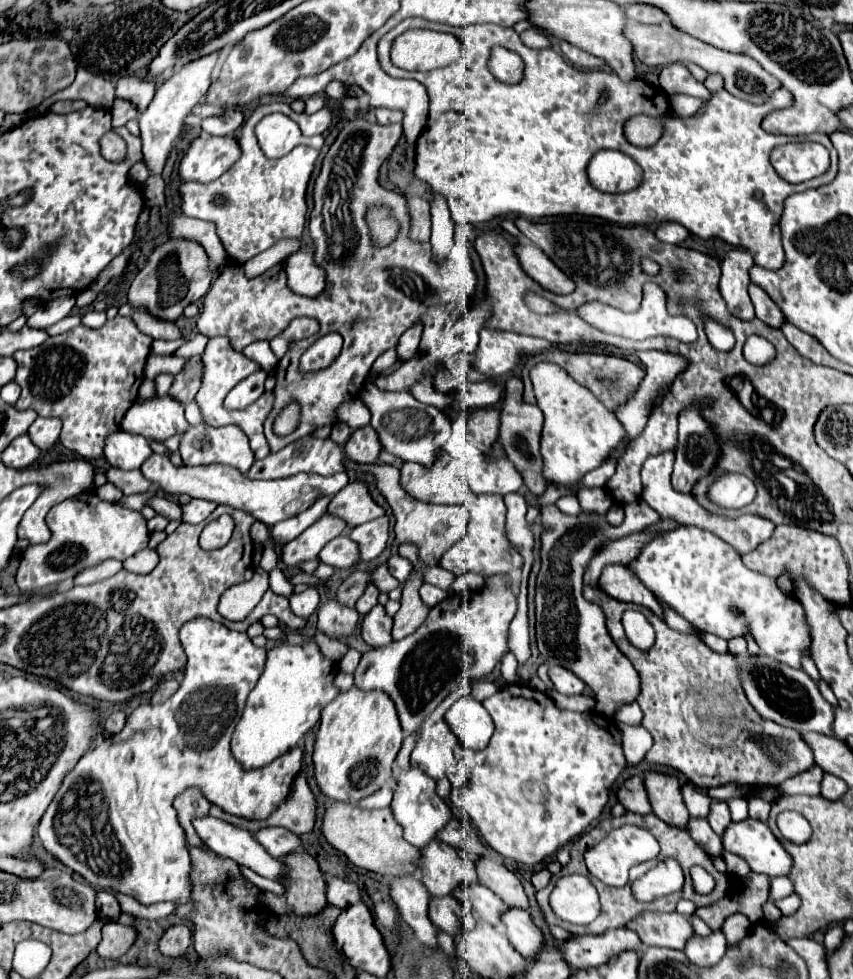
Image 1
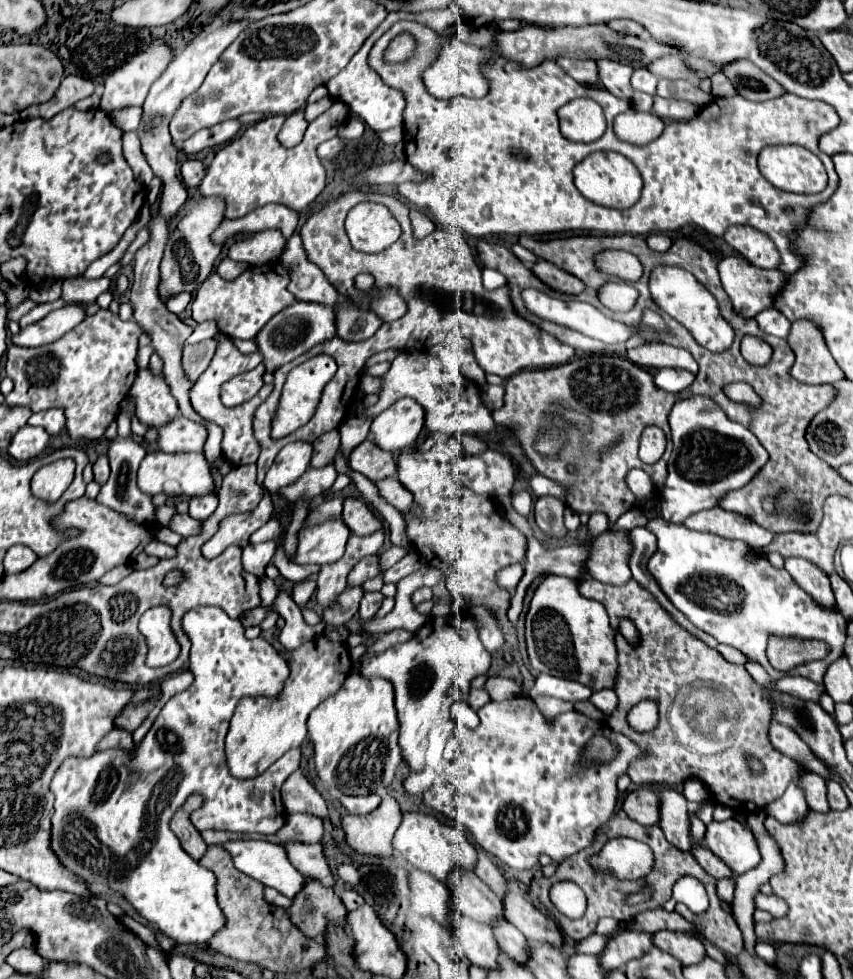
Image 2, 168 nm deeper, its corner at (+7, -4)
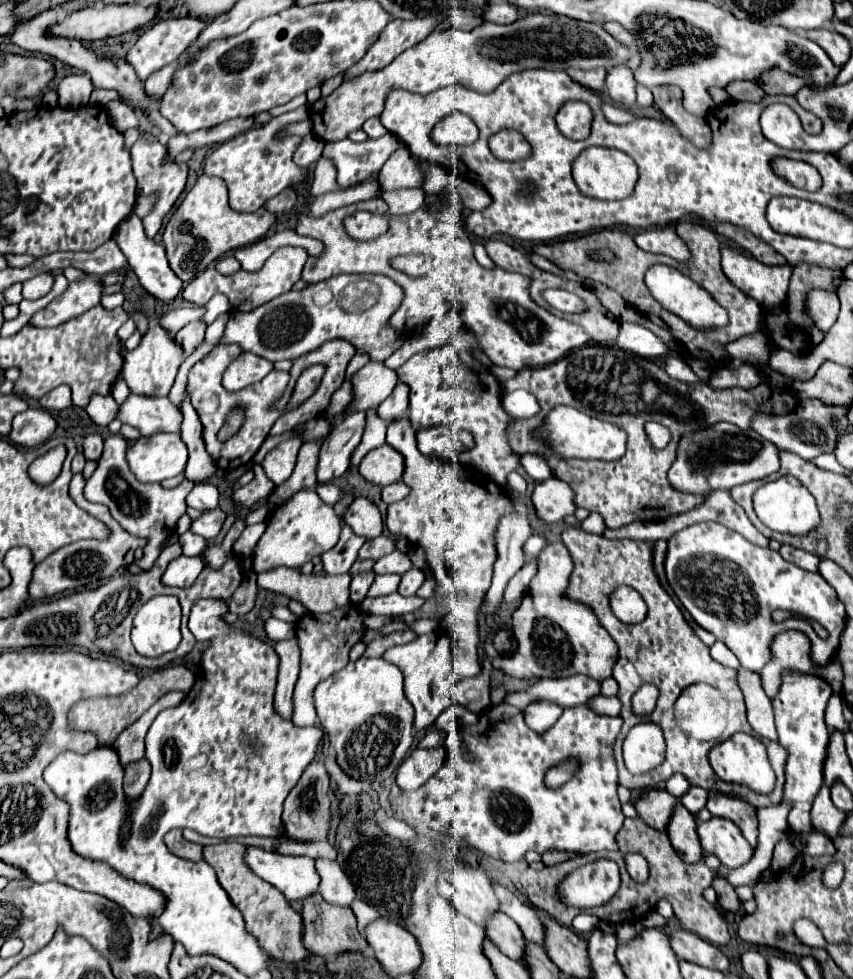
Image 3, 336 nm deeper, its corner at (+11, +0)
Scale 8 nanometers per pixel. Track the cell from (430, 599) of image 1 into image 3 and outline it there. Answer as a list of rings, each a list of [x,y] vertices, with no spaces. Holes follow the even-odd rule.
[[[411,568],[407,574],[401,576],[399,594],[401,596],[413,596],[421,588],[423,582],[425,582],[425,574],[419,568]]]

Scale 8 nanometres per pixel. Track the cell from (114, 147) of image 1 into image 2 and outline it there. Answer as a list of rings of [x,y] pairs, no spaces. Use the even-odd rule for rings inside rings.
[[[157,38],[143,52],[135,54],[127,64],[123,64],[121,68],[117,68],[105,80],[105,92],[103,92],[103,98],[101,98],[101,110],[105,110],[107,114],[111,114],[113,122],[123,132],[139,128],[143,110],[141,108],[129,108],[129,106],[143,106],[143,100],[145,100],[147,92],[149,92],[149,86],[161,76],[161,72],[167,68],[167,64],[171,62],[171,58],[173,58],[173,48],[163,38]]]

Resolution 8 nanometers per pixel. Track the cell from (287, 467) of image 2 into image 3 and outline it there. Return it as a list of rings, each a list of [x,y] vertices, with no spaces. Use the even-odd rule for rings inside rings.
[[[299,438],[285,440],[285,442],[281,442],[277,448],[273,448],[265,456],[265,460],[263,460],[261,466],[263,466],[265,474],[267,474],[267,478],[275,486],[279,486],[281,482],[285,482],[293,474],[293,468],[295,468],[301,444],[303,444],[303,440],[299,440]]]

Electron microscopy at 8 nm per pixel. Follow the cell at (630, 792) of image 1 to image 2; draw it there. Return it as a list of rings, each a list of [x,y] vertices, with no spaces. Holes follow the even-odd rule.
[[[643,786],[631,790],[623,802],[623,810],[627,812],[627,816],[645,826],[653,826],[659,822],[659,808],[661,808],[659,794]]]

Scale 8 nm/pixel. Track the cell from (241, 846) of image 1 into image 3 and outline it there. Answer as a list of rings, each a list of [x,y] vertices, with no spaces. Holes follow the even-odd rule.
[[[249,846],[245,864],[261,880],[281,890],[287,900],[303,900],[317,892],[319,876],[315,874],[313,860],[307,856],[285,856],[275,850]]]

